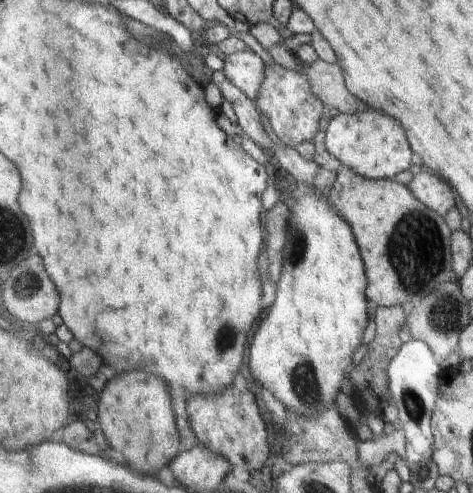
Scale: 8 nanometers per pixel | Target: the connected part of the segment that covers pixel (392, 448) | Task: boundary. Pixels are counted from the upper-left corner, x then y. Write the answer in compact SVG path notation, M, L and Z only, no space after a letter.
M400 428L389 435L382 432L379 437L373 436L370 441L359 440L359 463L369 469L380 464L392 452L404 454L405 444L405 432Z

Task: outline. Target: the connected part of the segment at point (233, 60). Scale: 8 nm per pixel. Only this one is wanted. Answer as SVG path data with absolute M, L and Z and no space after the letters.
M249 48L226 55L223 61L224 76L255 104L264 82L264 62Z

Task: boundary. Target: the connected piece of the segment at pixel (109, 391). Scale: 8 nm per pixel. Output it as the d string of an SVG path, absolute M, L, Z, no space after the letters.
M130 370L110 380L98 400L98 420L110 448L122 452L126 464L140 474L158 474L182 450L170 396L152 374Z

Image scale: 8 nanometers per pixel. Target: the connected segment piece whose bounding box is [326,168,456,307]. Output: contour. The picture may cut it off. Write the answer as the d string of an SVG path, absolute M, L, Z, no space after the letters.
M342 168L326 200L348 222L362 246L365 274L370 274L365 294L378 307L418 302L441 284L456 279L450 254L451 228L444 217L408 190L395 179L367 179Z

